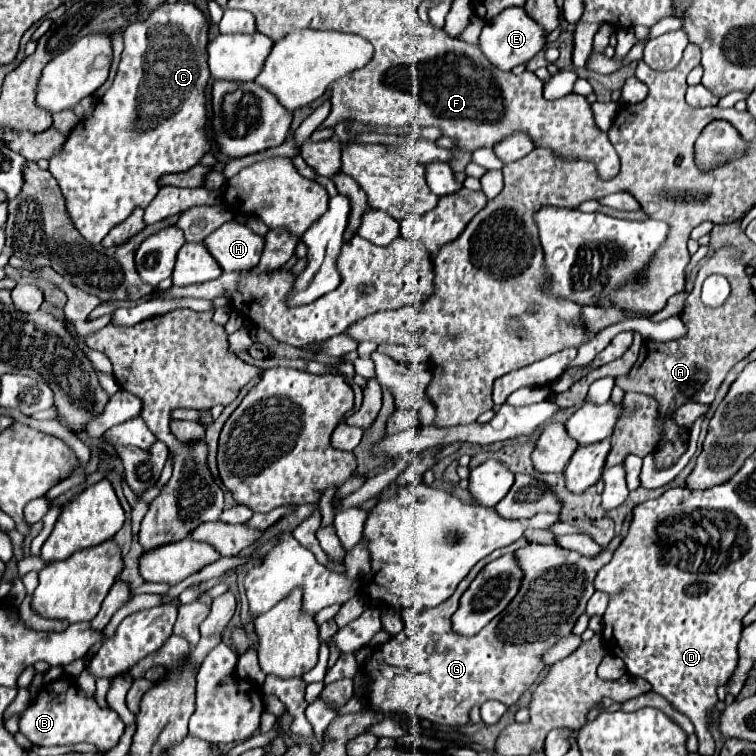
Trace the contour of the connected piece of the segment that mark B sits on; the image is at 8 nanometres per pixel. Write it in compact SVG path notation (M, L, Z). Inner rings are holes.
M60 678L60 680L50 682L50 684L46 684L44 690L36 694L36 698L30 702L30 706L28 706L28 708L20 714L20 718L18 718L20 732L22 732L32 744L36 744L36 746L74 746L74 744L80 744L80 742L88 742L88 744L94 744L98 750L112 750L112 748L118 744L118 740L120 740L122 732L124 732L124 722L120 720L120 716L118 716L118 712L116 712L114 708L110 708L110 706L104 706L104 708L102 708L102 706L96 702L94 696L88 696L82 688L78 688L78 686L76 686L72 680L68 680L68 678ZM50 684L70 684L70 686L68 686L66 690L62 690L62 692L58 692L52 700L48 700Z

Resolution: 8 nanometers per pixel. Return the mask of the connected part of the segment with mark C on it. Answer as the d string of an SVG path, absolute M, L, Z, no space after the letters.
M166 2L156 12L152 12L152 16L148 16L148 20L134 22L134 24L130 24L126 28L126 32L124 32L124 52L122 52L122 60L120 60L118 76L114 78L114 84L110 86L110 90L96 104L92 118L78 122L78 126L70 132L70 136L64 142L62 154L54 156L50 160L50 168L48 168L52 172L52 176L60 184L60 190L62 190L62 194L66 198L66 210L68 210L74 226L80 230L80 234L88 242L100 244L102 238L110 232L110 228L116 226L116 224L120 224L120 220L128 218L130 212L136 206L146 208L150 204L150 200L158 192L158 178L162 174L188 170L194 164L198 164L198 160L210 150L210 144L208 144L208 138L206 138L206 132L204 132L204 124L206 124L206 96L204 96L204 92L206 92L206 86L208 86L208 80L210 80L210 76L208 76L208 64L206 64L206 58L208 58L206 44L208 44L208 22L206 22L204 14L194 4L178 4L178 2L176 4L168 4Z

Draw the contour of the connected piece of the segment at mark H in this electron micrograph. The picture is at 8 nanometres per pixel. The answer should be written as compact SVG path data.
M230 220L206 236L204 246L224 272L250 270L260 260L264 238L254 234L248 226Z

